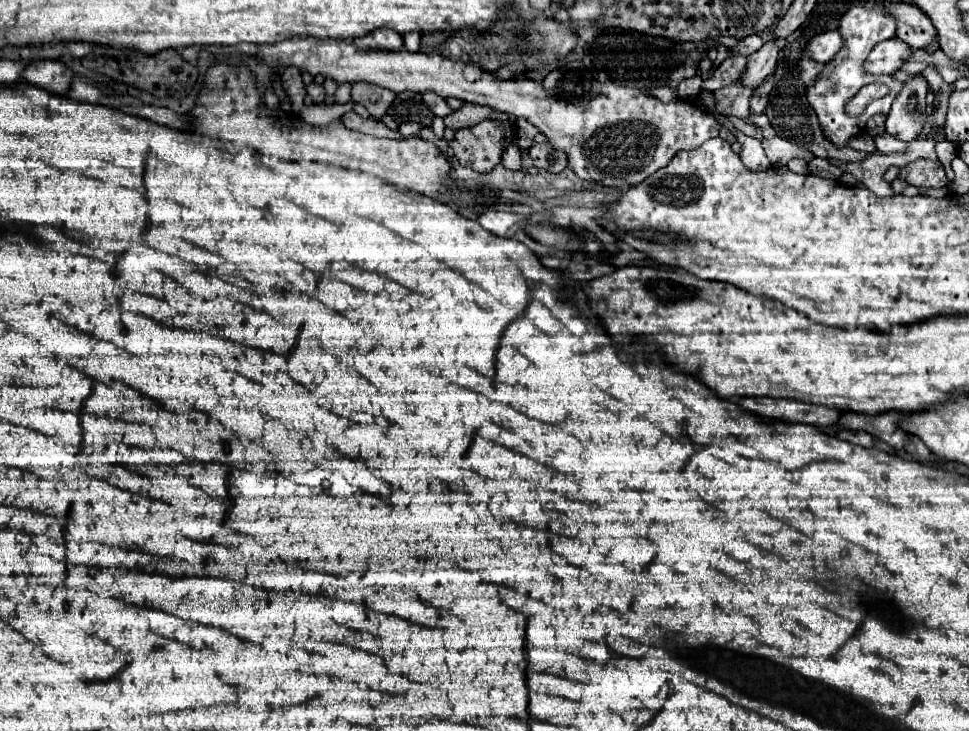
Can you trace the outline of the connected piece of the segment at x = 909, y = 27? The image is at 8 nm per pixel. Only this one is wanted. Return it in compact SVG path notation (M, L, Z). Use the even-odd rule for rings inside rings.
M896 2L888 6L888 12L898 22L896 36L910 48L928 48L936 40L936 28L918 6Z

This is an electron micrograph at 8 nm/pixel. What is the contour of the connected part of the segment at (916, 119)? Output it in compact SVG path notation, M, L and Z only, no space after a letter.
M922 74L906 80L892 102L892 110L886 118L886 132L898 140L914 140L928 116L926 94L928 82Z

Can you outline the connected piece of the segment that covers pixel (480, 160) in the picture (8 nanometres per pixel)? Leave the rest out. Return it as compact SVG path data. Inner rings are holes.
M482 120L476 126L462 128L456 132L456 138L450 142L450 148L454 150L454 158L462 164L468 166L480 174L490 172L496 164L502 160L502 152L514 142L514 126L508 120Z

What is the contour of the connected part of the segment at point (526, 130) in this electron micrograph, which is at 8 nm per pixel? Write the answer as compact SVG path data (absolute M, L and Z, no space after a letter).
M516 118L516 144L520 146L522 152L526 152L532 146L532 138L540 134L534 124L530 124L526 118Z

